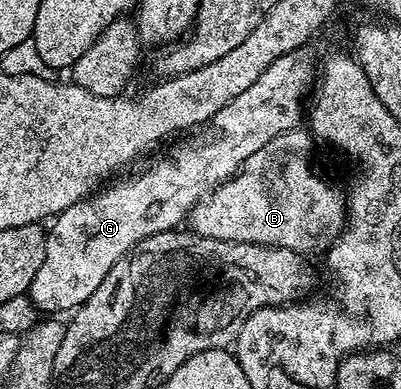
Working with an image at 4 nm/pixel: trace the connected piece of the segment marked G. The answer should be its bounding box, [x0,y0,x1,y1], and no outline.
[27,50,317,314]

